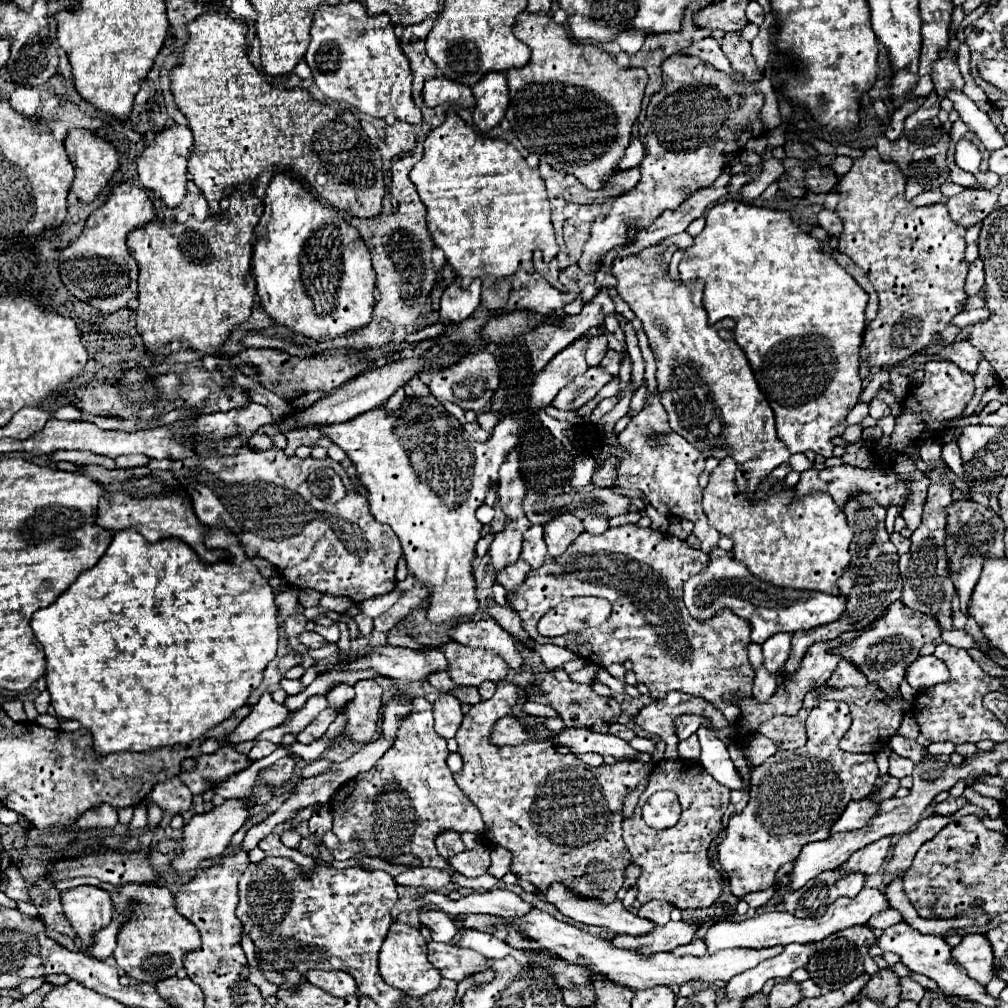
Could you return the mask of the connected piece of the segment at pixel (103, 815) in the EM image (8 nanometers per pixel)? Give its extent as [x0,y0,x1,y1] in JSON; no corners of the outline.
[78,804,118,830]

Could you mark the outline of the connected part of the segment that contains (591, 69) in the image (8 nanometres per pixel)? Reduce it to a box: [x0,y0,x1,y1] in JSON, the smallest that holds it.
[506,14,648,190]

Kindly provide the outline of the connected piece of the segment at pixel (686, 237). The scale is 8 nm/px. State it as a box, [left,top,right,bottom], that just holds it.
[660,234,692,248]

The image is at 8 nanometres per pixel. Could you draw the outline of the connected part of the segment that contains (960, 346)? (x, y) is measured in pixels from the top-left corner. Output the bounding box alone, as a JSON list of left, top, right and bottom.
[944,340,984,374]

